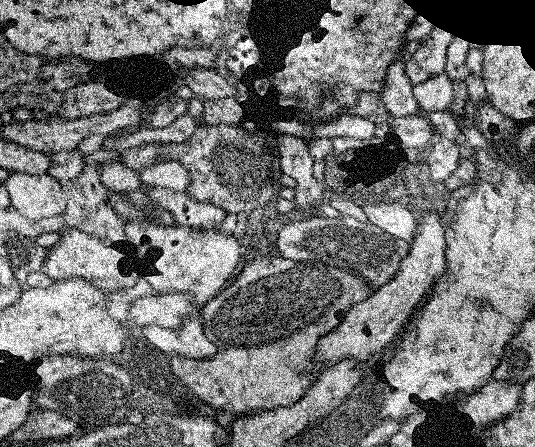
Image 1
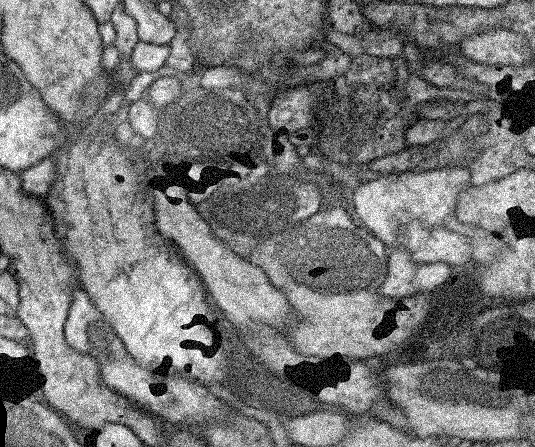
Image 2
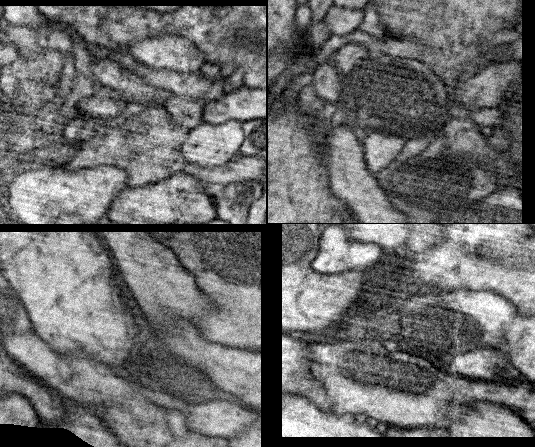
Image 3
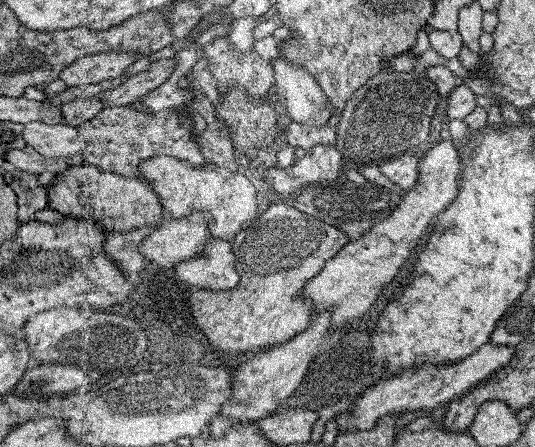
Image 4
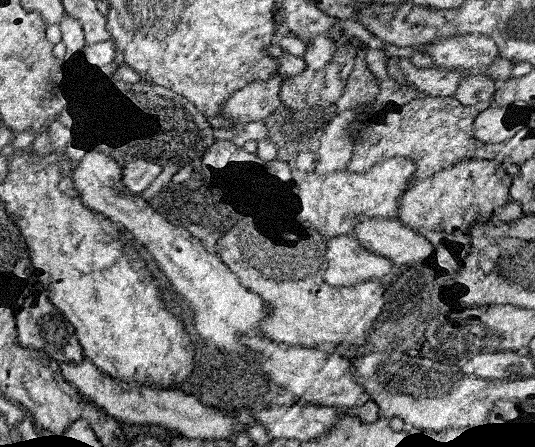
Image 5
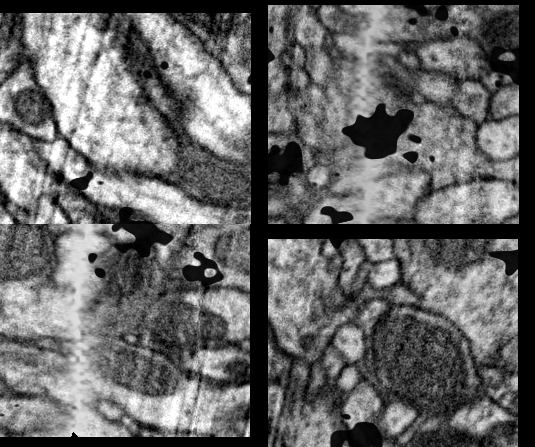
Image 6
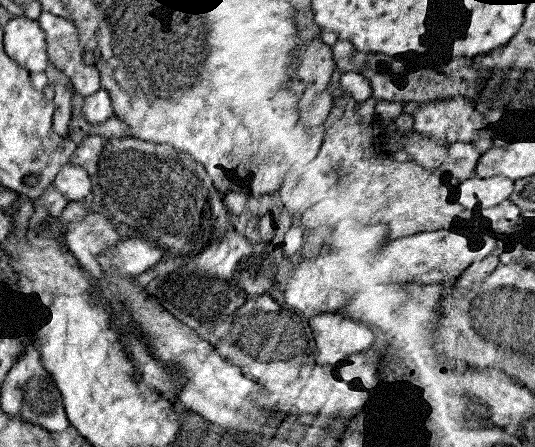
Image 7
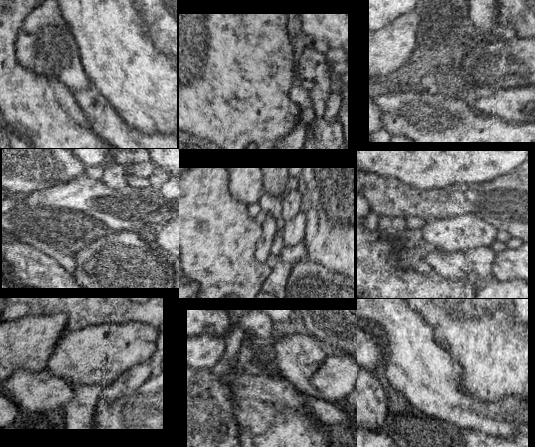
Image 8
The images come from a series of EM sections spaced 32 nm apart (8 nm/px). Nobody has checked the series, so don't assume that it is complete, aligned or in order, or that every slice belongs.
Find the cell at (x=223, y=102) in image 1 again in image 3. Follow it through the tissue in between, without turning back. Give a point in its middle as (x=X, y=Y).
(x=43, y=68)

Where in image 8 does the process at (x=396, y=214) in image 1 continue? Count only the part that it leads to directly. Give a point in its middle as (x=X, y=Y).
(x=340, y=375)

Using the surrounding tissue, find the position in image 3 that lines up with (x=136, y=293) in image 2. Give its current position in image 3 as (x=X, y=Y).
(x=45, y=264)

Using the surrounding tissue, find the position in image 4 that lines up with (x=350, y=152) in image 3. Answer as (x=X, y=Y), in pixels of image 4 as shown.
(x=431, y=168)

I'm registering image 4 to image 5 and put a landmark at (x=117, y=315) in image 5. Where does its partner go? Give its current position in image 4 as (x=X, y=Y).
(x=453, y=308)

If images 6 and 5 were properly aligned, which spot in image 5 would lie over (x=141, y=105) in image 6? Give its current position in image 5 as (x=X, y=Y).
(x=157, y=313)

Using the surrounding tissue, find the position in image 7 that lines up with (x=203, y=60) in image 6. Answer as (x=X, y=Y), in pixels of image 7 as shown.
(x=190, y=342)

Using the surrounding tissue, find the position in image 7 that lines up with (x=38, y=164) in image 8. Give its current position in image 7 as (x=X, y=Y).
(x=197, y=221)

